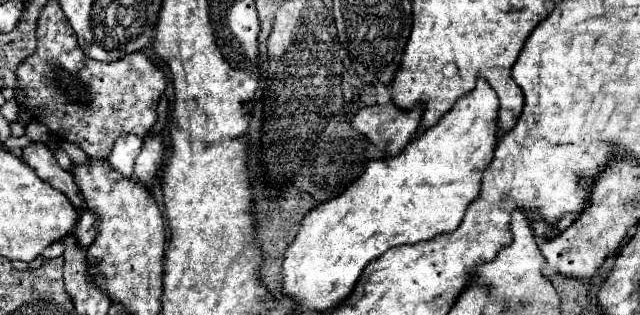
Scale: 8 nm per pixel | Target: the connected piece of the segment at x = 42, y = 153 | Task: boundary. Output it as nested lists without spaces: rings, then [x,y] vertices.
[[[32,143],[32,145],[24,147],[22,159],[26,163],[28,163],[28,157],[30,157],[30,167],[36,171],[36,175],[42,181],[50,183],[54,189],[62,191],[70,199],[70,203],[76,207],[76,211],[82,213],[84,211],[82,191],[76,185],[74,177],[58,165],[58,161],[54,159],[54,153],[46,145],[42,145],[42,143]]]

